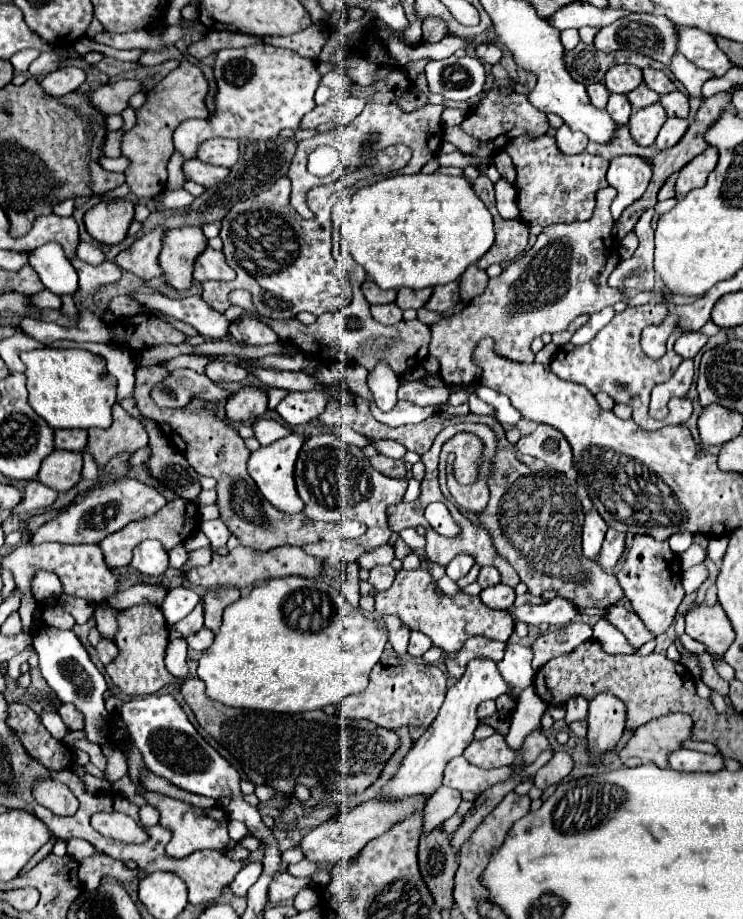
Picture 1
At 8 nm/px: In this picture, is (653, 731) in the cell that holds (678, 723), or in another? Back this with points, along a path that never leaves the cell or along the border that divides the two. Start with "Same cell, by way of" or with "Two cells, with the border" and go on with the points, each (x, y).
Same cell, by way of (665, 734)

